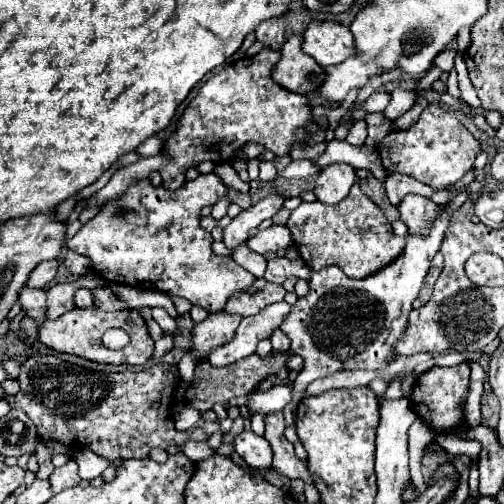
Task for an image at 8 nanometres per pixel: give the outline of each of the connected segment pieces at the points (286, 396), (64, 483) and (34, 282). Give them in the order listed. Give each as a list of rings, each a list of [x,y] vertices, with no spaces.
[[[272,386],[268,392],[256,392],[256,394],[248,394],[248,402],[246,402],[246,408],[250,412],[264,412],[264,414],[270,414],[270,412],[278,412],[282,410],[288,402],[292,402],[294,396],[292,396],[292,386]]]
[[[70,458],[62,468],[56,468],[52,474],[50,474],[50,488],[52,492],[62,492],[70,486],[76,486],[80,482],[80,476],[78,476],[78,464],[74,458]]]
[[[46,260],[40,266],[36,266],[36,270],[30,274],[26,286],[28,288],[44,288],[44,286],[48,286],[54,280],[56,272],[58,272],[58,264],[60,264],[58,260]]]

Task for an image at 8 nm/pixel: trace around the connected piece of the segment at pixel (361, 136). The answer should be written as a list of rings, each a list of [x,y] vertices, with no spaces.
[[[358,120],[358,122],[352,126],[352,130],[348,132],[346,142],[348,142],[348,144],[354,144],[354,146],[360,146],[360,144],[364,144],[364,140],[366,140],[366,122],[364,122],[364,120]]]

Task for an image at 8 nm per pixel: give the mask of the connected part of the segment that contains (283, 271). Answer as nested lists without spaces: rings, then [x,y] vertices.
[[[274,258],[268,262],[268,268],[266,268],[266,274],[264,278],[268,282],[276,282],[276,284],[282,284],[288,276],[292,274],[310,274],[310,268],[304,264],[302,258],[296,258],[296,260],[286,260],[286,258]]]

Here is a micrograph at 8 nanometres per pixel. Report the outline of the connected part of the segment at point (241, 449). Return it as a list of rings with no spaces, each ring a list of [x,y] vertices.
[[[244,430],[234,438],[236,452],[252,468],[272,470],[272,448],[264,436],[256,436],[252,430]]]

